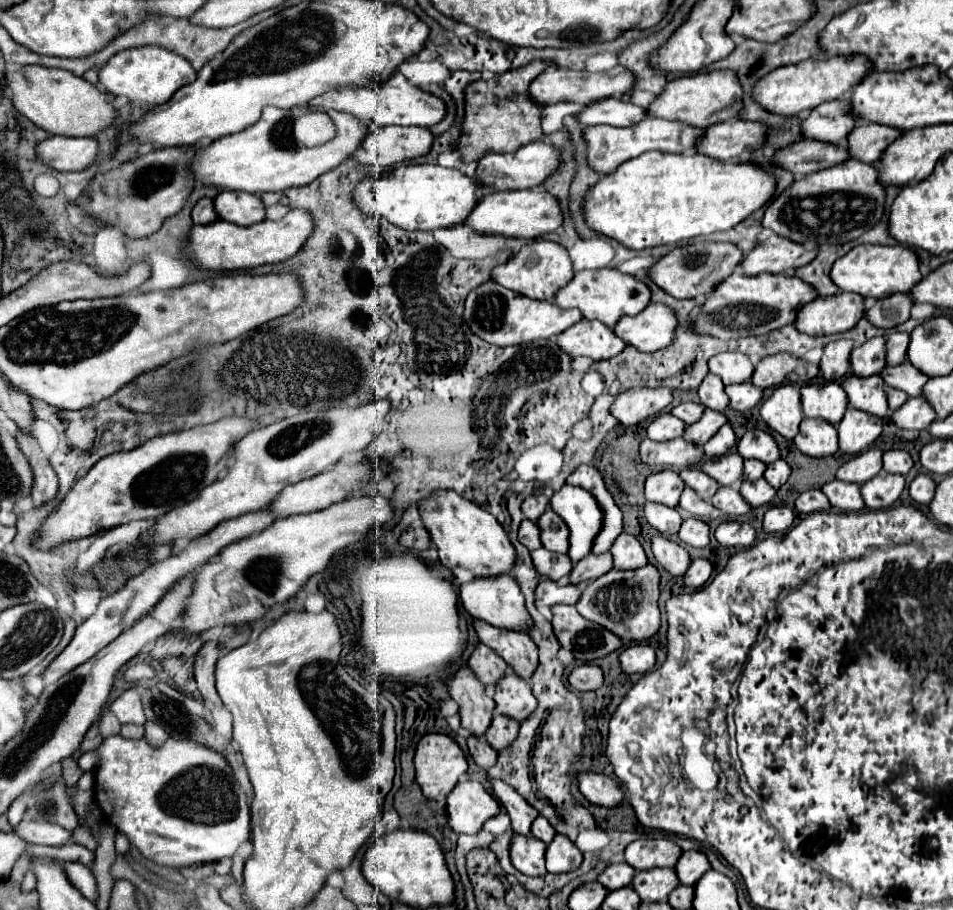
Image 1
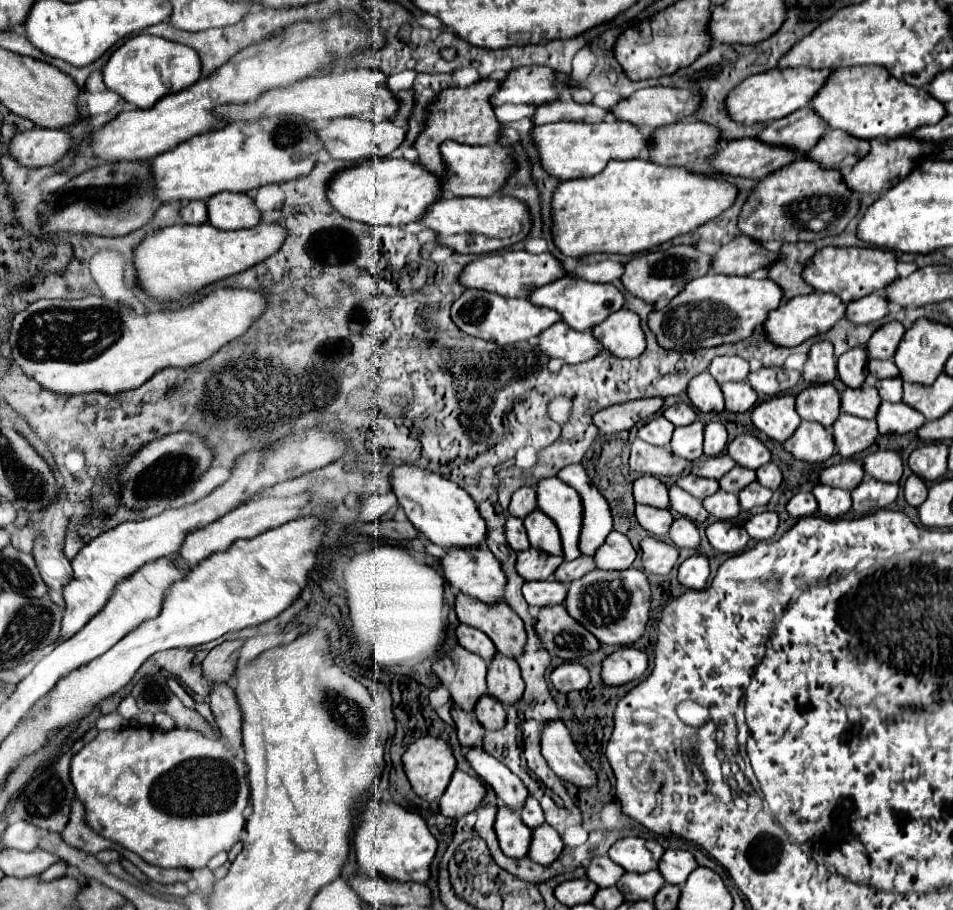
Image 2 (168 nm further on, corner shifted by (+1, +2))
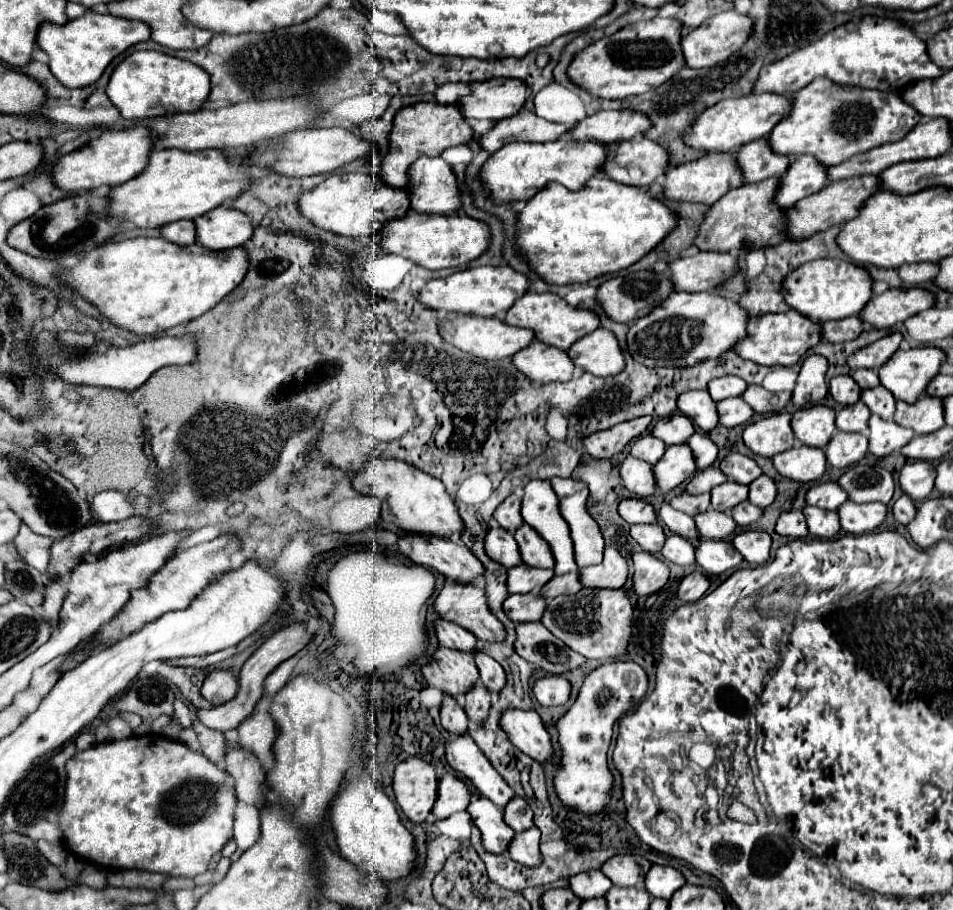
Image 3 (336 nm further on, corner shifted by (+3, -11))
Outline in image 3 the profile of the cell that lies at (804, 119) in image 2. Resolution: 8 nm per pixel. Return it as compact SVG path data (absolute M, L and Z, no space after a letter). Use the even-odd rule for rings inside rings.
M763 139L743 145L735 151L735 161L741 169L743 183L761 183L769 177L781 177L787 171L787 157L775 157L775 153L767 153L767 145Z

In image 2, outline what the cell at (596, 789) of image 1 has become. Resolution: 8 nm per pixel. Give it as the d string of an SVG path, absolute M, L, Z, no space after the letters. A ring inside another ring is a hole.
M549 722L541 734L541 752L549 768L563 780L577 788L597 786L597 772L577 752L573 738L563 722Z

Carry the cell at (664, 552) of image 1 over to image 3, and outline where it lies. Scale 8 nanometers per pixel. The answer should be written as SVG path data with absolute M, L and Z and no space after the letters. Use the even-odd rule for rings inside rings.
M633 553L633 591L643 597L659 591L669 579L669 567L655 555Z

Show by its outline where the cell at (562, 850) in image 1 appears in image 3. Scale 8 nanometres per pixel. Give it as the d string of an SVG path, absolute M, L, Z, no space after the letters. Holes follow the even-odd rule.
M537 827L515 833L515 837L507 845L509 857L521 865L539 865L541 861L539 837L541 837L541 831Z

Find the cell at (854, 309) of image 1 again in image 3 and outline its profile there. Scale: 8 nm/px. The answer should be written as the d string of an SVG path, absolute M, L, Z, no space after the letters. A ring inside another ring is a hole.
M795 311L765 313L765 315L757 317L755 321L753 321L753 317L749 317L747 337L737 341L731 347L731 351L735 351L735 355L741 357L741 359L755 361L757 365L793 367L801 359L801 355L805 355L807 349L811 349L815 343L821 341L819 329L821 329L821 325L815 325L813 321L807 321L807 317L803 317L803 315L795 313Z

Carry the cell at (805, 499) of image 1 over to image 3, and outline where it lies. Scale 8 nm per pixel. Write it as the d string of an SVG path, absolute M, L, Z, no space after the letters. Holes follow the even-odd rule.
M789 511L783 513L775 525L775 533L781 537L791 537L791 539L807 539L807 525L805 517L801 511Z

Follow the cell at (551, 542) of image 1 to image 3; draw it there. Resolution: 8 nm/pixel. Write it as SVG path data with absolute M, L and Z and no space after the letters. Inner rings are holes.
M523 523L515 533L513 533L517 545L519 545L519 553L523 557L523 563L531 565L531 567L545 567L545 569L553 569L555 559L553 553L547 545L547 541L543 541L543 537L539 537L535 533L535 529L531 529L527 523Z

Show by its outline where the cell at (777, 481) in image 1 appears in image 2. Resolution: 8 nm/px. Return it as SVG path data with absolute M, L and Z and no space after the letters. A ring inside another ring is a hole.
M769 462L761 468L757 468L757 480L765 486L765 488L771 488L771 490L777 490L781 480L783 480L783 474L781 474L781 468L775 464L775 462Z

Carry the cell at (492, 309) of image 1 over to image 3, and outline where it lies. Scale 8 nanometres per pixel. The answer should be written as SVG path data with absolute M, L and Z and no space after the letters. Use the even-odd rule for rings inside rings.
M447 313L445 319L439 323L439 335L443 337L443 341L447 341L447 343L455 345L457 349L471 353L479 359L511 357L513 353L517 353L519 349L523 349L527 343L533 341L533 333L529 329L505 325L497 317L483 319L483 317L475 317L475 315L463 315L463 313Z

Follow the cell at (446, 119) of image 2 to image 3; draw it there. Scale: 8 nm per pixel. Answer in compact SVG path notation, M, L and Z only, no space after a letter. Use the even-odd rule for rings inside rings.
M413 103L407 107L401 107L393 117L393 127L389 131L389 151L379 167L379 181L393 189L403 189L407 185L407 165L411 161L427 155L437 157L447 147L453 145L465 145L473 139L471 127L463 121L459 115L459 107L455 105L439 105L439 103Z

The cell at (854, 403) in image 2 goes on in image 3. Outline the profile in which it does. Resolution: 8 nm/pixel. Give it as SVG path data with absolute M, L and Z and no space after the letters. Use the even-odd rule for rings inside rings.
M857 401L855 405L843 407L837 413L837 429L847 431L847 433L865 433L869 415L871 415L869 409L861 401Z

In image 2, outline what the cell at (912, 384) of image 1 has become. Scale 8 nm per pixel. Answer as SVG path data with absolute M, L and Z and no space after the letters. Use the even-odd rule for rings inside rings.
M869 360L869 372L877 380L885 378L899 378L899 368L893 364L893 360Z

